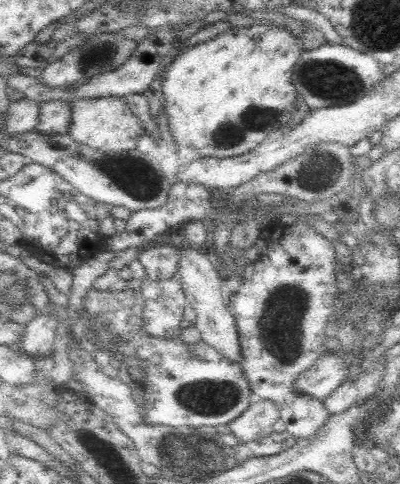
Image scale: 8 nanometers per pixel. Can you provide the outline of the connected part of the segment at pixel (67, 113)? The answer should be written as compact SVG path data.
M50 100L39 104L38 124L34 129L40 133L68 133L72 111L64 100Z

